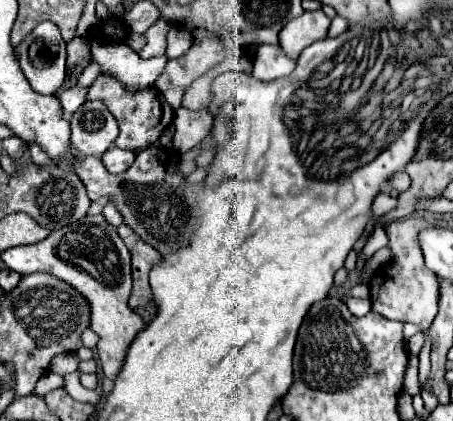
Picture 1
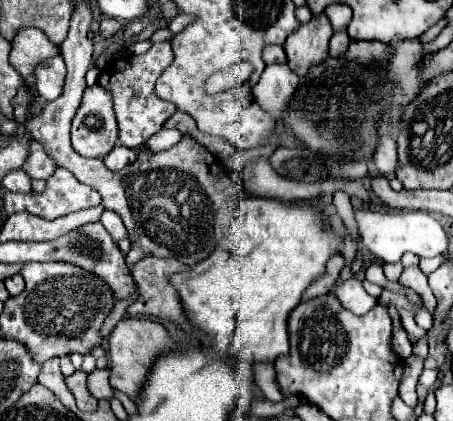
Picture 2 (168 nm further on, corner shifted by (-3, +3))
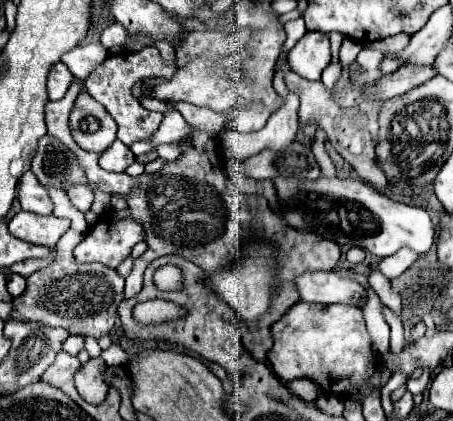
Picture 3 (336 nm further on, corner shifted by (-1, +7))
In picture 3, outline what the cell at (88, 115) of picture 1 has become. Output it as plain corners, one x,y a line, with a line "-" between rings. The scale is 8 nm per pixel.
88,92
78,94
70,114
70,130
74,142
94,154
102,154
116,140
114,118

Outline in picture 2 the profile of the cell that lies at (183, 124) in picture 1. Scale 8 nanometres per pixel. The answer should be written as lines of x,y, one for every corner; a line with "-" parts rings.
162,128
154,138
150,138
144,148
150,150
150,152
158,152
158,150
166,150
174,144
178,144
180,140
184,138
184,134
180,130
168,130
168,128

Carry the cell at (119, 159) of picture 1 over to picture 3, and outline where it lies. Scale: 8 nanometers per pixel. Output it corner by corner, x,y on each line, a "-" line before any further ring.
114,140
114,144
100,154
100,166
108,172
124,172
132,162
134,162
134,154
120,140

